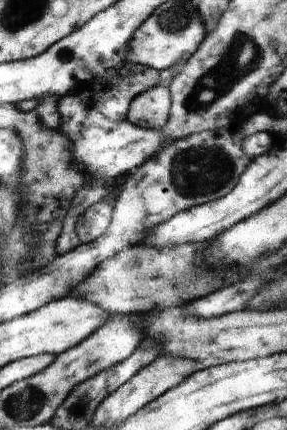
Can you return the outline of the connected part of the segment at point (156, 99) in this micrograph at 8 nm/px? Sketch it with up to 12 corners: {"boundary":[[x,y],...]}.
{"boundary":[[161,84],[145,90],[128,109],[135,126],[163,130],[172,96]]}

